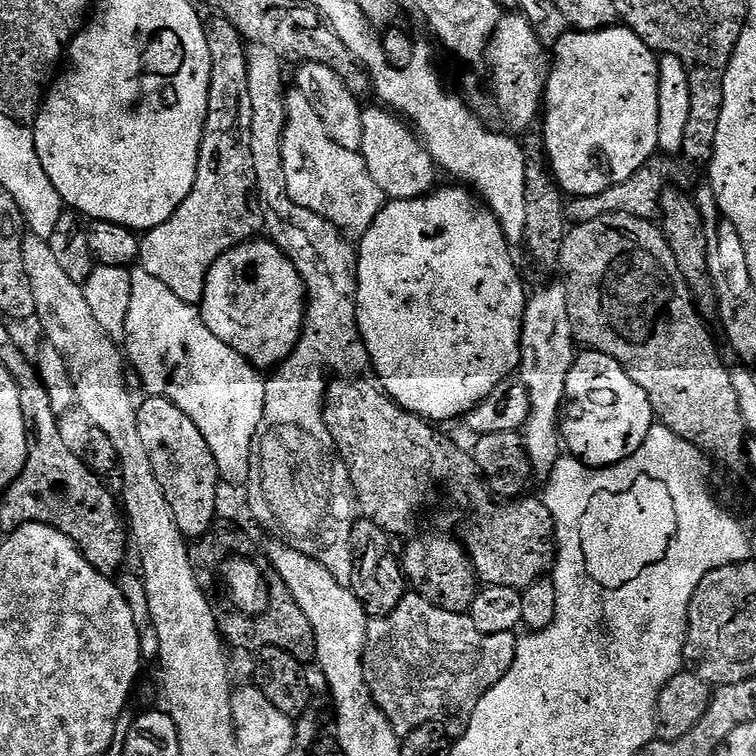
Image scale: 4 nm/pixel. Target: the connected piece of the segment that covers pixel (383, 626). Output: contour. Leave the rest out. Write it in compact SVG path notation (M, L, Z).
M406 594L388 616L369 619L364 639L364 677L374 702L386 714L397 734L413 732L418 726L448 722L451 716L467 718L480 699L510 670L516 657L516 632L482 634L471 615L442 610L425 596Z

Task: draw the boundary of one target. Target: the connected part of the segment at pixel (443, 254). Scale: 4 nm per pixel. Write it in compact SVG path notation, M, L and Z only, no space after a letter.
M440 186L429 192L427 196L416 197L413 200L389 199L384 207L380 209L379 214L374 218L372 225L359 237L360 244L358 243L358 251L356 254L356 328L359 330L362 342L368 351L371 371L373 373L376 371L377 378L375 377L375 379L378 381L379 387L391 398L393 404L404 408L407 412L414 413L416 416L421 416L423 420L429 422L437 422L436 420L456 420L459 416L460 419L467 417L468 412L474 410L474 406L478 406L486 398L490 398L490 394L496 387L504 380L509 379L509 377L519 369L520 335L522 334L522 326L524 325L524 308L530 299L529 293L527 291L524 293L524 288L526 289L525 281L522 279L521 273L520 276L516 273L516 264L512 261L511 254L508 253L508 251L510 251L510 245L508 239L502 234L499 220L497 220L495 214L487 208L484 201L481 200L479 196L473 194L467 187L456 187L460 188L441 188Z

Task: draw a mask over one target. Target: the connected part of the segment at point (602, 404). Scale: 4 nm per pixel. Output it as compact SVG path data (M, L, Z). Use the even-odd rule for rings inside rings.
M584 350L573 359L566 378L562 409L562 444L589 468L608 468L630 458L646 442L654 423L654 413L646 390L624 373L614 358Z

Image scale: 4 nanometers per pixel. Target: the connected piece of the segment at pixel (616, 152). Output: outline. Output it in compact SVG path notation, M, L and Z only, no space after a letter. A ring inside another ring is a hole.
M613 26L610 28L599 28L597 32L581 32L579 30L568 30L568 33L561 38L556 44L556 56L554 52L554 63L551 65L548 74L548 85L544 87L544 99L542 101L542 120L544 116L544 129L542 135L544 137L544 155L548 162L548 167L553 178L556 179L560 186L560 191L569 197L589 196L590 194L602 194L602 190L606 190L610 186L618 186L618 182L626 182L626 178L630 178L642 165L647 164L649 160L657 155L660 143L658 142L658 86L660 85L660 62L657 53L646 46L646 42L642 42L642 38L638 38L638 34L634 34L626 26Z

